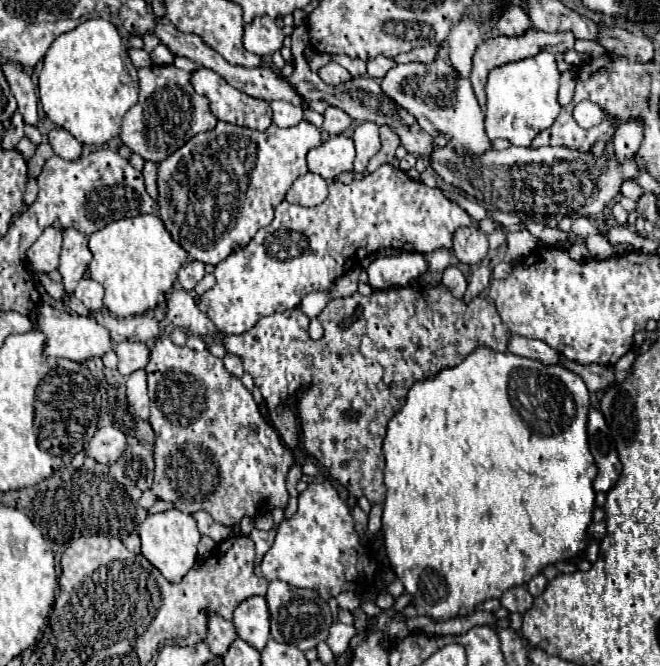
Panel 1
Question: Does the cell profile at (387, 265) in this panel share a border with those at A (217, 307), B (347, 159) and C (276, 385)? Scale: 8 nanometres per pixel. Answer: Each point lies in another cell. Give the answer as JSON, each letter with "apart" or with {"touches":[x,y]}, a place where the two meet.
{"A":{"touches":[415,251]},"B":"apart","C":{"touches":[393,286]}}

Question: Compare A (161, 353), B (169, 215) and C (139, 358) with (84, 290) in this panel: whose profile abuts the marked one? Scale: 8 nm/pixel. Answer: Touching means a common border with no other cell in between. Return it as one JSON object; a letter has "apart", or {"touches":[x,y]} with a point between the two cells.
{"A":"apart","B":"apart","C":"apart"}

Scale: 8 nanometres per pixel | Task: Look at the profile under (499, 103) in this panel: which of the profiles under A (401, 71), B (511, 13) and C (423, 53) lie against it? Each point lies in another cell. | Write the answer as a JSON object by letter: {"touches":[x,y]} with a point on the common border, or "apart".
{"A":{"touches":[484,126]},"B":"apart","C":"apart"}

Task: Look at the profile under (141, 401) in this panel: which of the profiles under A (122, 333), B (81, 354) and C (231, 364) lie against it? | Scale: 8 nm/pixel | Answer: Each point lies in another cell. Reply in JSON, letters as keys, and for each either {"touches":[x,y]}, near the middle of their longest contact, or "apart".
{"A":"apart","B":"apart","C":"apart"}

